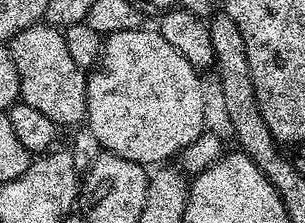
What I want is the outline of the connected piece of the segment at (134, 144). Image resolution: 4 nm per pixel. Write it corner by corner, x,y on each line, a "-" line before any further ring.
143,27
132,31
120,31
119,33
111,33
105,38
102,46
102,60
98,62
96,68
86,79
86,121
88,122
88,128
92,131
92,135
96,135
96,139
100,142
105,152
115,153
124,159
135,161
143,167
154,167
159,163
169,162
166,160
173,153
174,156
181,154
182,149
188,147
188,143
195,141
207,128
206,97
202,94
202,81
198,78
199,70
190,64
187,57
180,55
180,51
176,51
176,47
172,47
172,43
168,43
168,39
164,39
161,32
154,31
154,33
149,33
148,29

